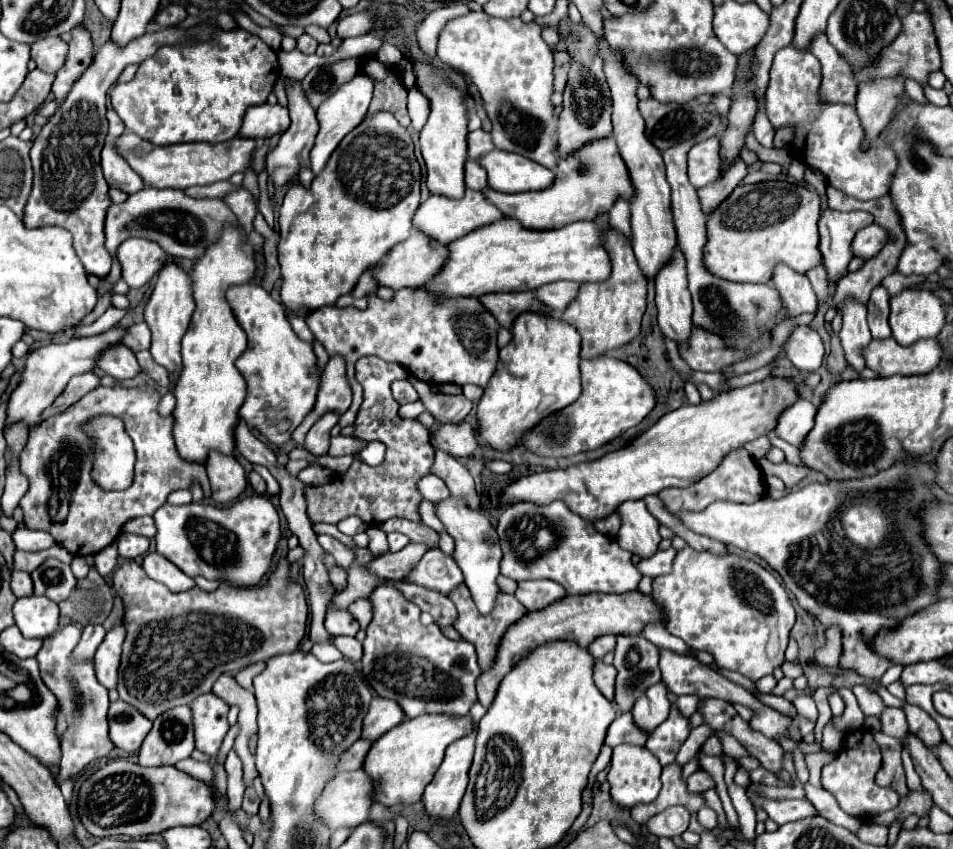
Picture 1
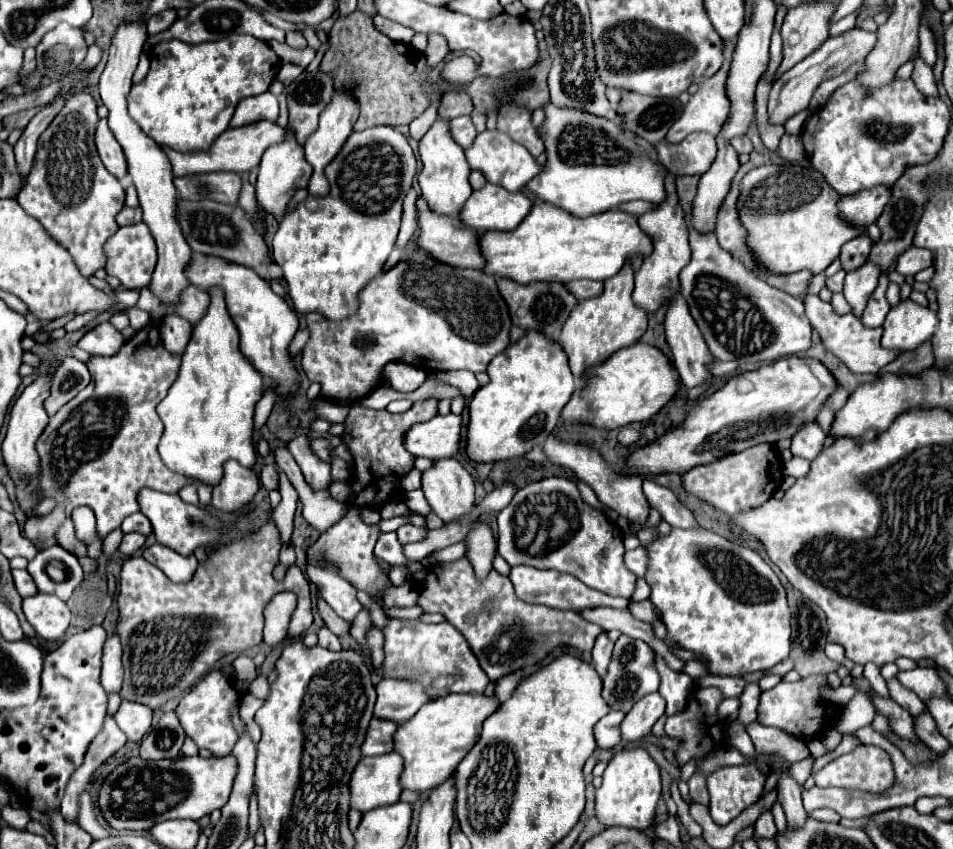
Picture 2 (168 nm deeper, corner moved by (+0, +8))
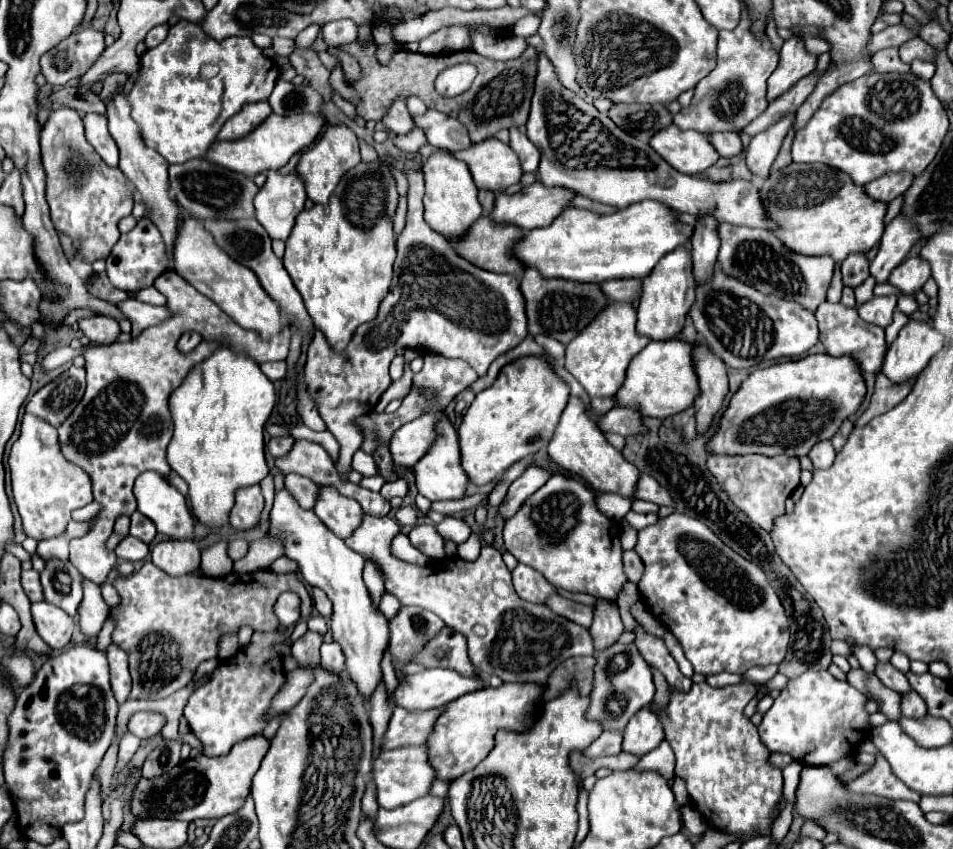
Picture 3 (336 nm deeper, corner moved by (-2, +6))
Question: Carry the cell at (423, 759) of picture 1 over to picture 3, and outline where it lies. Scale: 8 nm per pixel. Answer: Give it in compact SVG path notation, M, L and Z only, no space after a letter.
M503 683L501 687L483 687L473 693L465 693L445 705L427 739L427 755L437 779L453 781L461 773L467 773L477 763L481 763L489 749L493 749L493 737L497 729L525 729L531 721L539 695L541 685Z

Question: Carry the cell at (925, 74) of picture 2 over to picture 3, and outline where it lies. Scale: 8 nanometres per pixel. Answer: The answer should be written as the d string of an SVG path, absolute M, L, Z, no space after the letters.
M913 61L913 63L911 63L911 71L913 71L919 79L929 81L929 79L933 77L933 73L935 73L935 65L933 65L933 63L927 63L927 61Z

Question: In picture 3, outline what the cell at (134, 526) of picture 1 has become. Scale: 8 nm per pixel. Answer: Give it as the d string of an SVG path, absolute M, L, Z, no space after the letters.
M135 511L131 515L131 535L145 541L145 543L151 543L153 537L157 535L157 531L155 531L155 525L145 515Z

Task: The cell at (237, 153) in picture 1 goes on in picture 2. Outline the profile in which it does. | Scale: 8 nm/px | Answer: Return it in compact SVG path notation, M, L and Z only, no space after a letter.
M257 121L239 129L227 129L223 131L217 141L207 149L207 151L197 151L197 153L179 153L169 147L163 147L167 153L171 165L173 165L173 175L183 177L183 175L193 175L193 173L211 173L211 171L235 171L235 173L245 173L251 171L253 167L259 165L261 155L267 151L267 147L275 143L283 143L287 137L287 127L279 127L273 121Z

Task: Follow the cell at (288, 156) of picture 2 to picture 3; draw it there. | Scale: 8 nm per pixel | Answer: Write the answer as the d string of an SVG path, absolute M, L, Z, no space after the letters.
M269 169L265 185L255 197L257 221L273 239L285 241L295 225L295 217L303 211L305 199L305 181L301 181L297 171L283 175Z

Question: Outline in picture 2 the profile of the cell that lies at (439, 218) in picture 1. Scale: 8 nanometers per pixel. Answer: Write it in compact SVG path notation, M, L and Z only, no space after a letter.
M487 183L483 191L473 191L459 219L473 229L515 229L531 211L533 201L523 193L509 193L503 187Z

